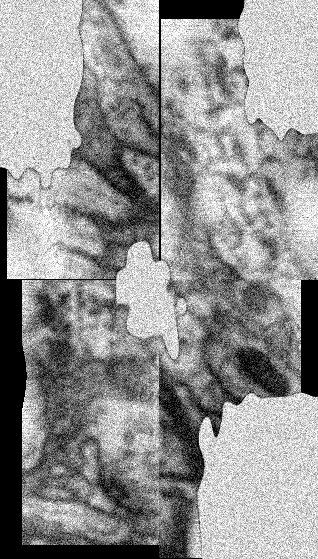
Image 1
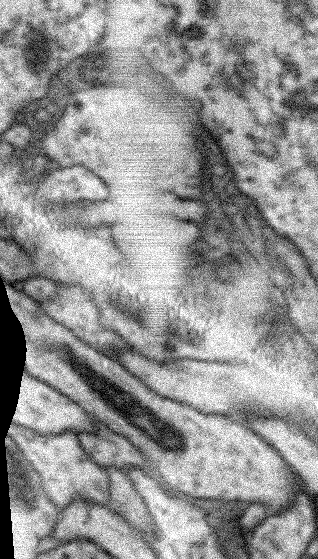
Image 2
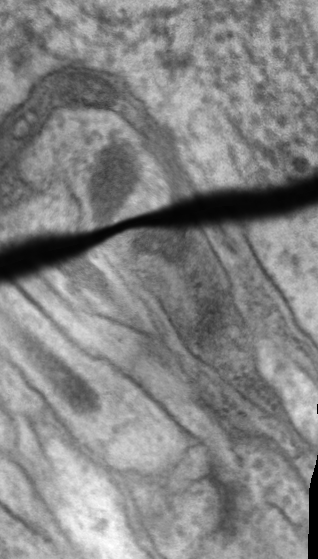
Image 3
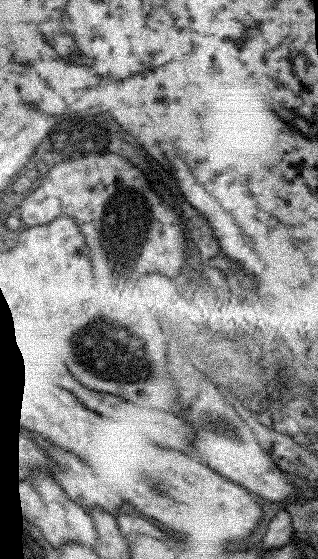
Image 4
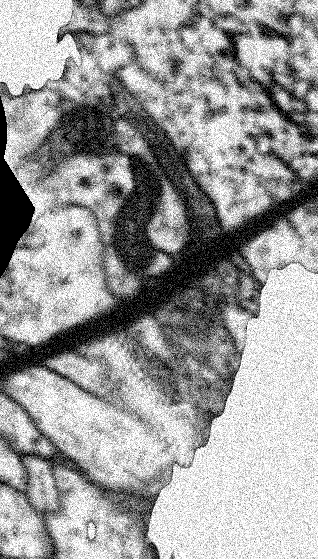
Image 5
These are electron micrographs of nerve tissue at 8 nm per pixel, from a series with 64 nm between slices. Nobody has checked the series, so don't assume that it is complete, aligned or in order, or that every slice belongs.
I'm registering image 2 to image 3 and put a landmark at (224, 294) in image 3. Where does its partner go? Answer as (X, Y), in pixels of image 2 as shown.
(280, 307)

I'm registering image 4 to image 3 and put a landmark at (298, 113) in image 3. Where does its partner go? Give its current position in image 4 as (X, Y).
(295, 125)

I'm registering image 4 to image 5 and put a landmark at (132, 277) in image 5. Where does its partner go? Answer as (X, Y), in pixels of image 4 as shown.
(119, 273)

